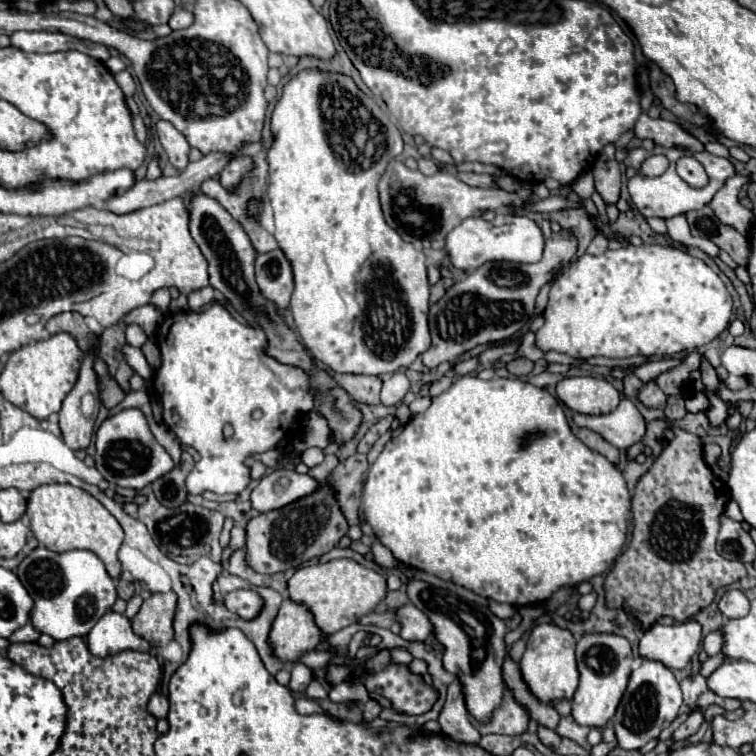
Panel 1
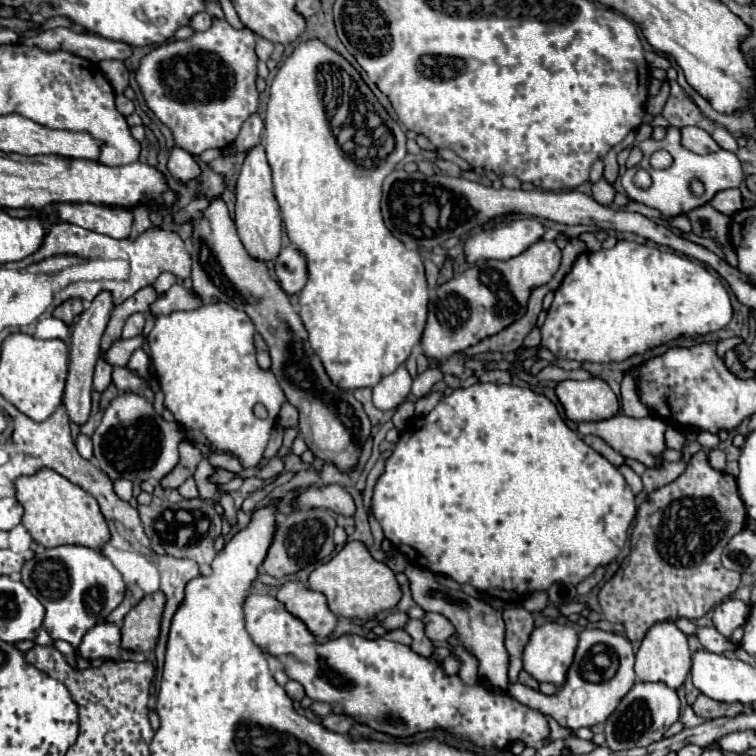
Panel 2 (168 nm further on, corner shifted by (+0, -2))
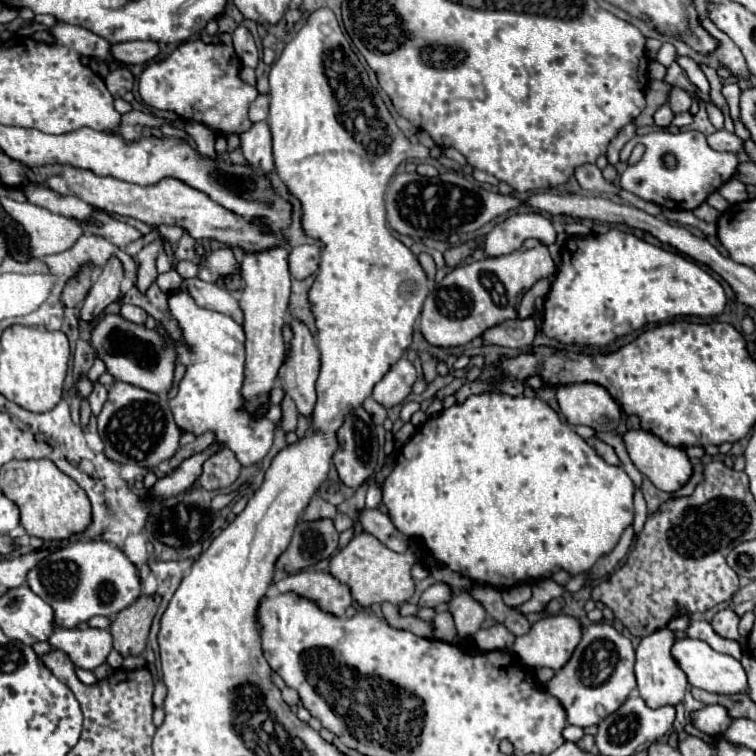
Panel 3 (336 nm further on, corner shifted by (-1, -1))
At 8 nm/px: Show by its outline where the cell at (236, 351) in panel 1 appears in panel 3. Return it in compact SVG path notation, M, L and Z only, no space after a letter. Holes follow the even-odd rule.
M177 290L169 296L169 310L173 318L179 320L185 334L185 342L191 348L175 342L179 362L187 366L185 378L179 382L179 394L169 400L171 412L179 430L191 434L203 434L213 430L217 442L223 442L229 450L237 454L243 466L259 462L273 444L275 424L267 418L253 420L243 410L241 386L243 386L243 364L245 364L245 332L229 316L197 306L197 302L185 292Z

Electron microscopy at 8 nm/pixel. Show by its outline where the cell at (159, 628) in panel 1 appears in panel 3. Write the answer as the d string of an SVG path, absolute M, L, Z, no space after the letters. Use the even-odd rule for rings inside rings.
M139 596L135 604L121 610L109 626L113 648L123 656L139 656L145 650L153 616L159 608L161 596Z

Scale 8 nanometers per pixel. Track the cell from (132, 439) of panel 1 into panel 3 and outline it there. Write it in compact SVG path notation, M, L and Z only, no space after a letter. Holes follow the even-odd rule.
M115 382L109 388L107 402L97 418L99 436L107 456L119 464L137 464L143 468L157 468L163 460L171 458L179 448L181 430L177 428L167 402L165 396L157 396L125 382Z

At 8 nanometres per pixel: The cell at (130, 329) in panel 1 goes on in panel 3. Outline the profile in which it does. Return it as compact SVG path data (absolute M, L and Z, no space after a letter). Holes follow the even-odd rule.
M123 304L121 306L121 316L135 322L135 324L145 324L145 318L147 318L147 312L139 306L133 306L133 304Z

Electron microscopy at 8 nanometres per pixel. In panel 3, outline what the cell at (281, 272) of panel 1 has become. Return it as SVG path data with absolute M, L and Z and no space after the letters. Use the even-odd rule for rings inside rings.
M305 244L305 246L295 246L289 252L289 270L291 276L297 280L303 280L311 276L319 268L319 252L317 244Z

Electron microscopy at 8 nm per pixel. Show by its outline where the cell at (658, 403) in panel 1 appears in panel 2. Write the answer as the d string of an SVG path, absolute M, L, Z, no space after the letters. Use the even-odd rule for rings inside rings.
M634 377L622 379L622 413L628 417L648 417L650 409L640 399L640 389Z

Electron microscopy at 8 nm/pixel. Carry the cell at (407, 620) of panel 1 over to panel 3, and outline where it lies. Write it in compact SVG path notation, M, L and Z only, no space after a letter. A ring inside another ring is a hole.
M469 590L455 594L449 602L449 610L455 618L459 638L471 638L481 628L487 614L485 608L471 596Z

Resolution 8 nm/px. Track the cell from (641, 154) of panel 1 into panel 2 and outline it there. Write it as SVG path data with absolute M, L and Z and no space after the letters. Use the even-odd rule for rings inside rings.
M670 127L668 133L666 133L666 137L664 137L662 141L656 143L656 141L650 141L650 139L648 139L648 141L638 143L638 147L642 149L644 159L642 159L640 165L636 165L634 169L626 169L626 173L622 175L622 187L624 187L624 191L628 193L630 199L634 199L634 201L638 201L638 203L644 203L644 205L648 205L648 207L652 207L652 209L658 209L658 211L660 211L662 215L666 215L666 217L676 217L676 215L680 215L680 213L690 213L692 209L706 205L718 191L738 187L738 185L742 183L742 179L744 179L740 161L738 161L738 157L736 157L734 153L720 149L720 151L716 151L716 153L696 155L696 153L692 153L692 151L688 151L688 149L684 149L684 147L680 145L680 131L678 131L676 127ZM658 149L666 149L666 151L674 157L674 163L672 163L668 169L656 171L656 169L650 167L648 159L650 159L650 155L652 155L654 151L658 151ZM638 169L646 169L646 171L650 173L650 177L652 177L650 189L640 189L640 187L634 185L634 175L636 175ZM694 177L698 177L698 179L706 185L706 193L704 193L702 197L694 197L694 195L690 193L690 189L688 189L688 183L690 183Z

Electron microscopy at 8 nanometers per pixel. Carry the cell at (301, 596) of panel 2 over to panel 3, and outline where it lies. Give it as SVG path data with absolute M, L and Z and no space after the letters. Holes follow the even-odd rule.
M321 570L289 574L287 578L275 582L275 586L279 592L295 592L299 596L305 596L335 616L343 616L347 606L353 604L351 588L333 578L329 572Z

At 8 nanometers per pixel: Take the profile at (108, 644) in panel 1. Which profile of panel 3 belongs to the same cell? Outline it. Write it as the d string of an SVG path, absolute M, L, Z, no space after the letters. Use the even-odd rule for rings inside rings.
M55 628L49 644L63 650L77 668L85 670L101 666L113 648L111 634L101 628Z

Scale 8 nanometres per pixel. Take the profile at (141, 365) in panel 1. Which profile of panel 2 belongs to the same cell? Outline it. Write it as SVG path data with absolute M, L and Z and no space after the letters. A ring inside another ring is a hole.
M138 335L138 337L134 337L134 339L120 339L120 341L116 341L116 343L106 351L104 359L106 359L110 365L114 365L114 367L126 367L128 361L130 361L130 357L132 357L132 353L134 353L136 349L140 349L140 347L142 347L142 335Z

